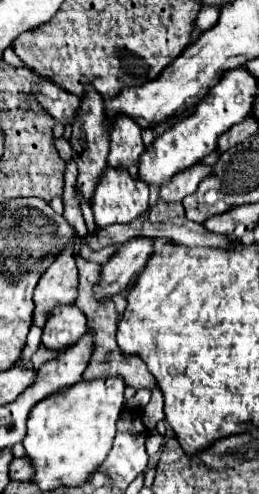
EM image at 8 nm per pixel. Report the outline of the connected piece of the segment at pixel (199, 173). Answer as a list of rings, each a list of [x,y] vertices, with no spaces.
[[[191,165],[189,169],[177,173],[177,177],[173,177],[173,181],[169,181],[169,185],[163,185],[161,187],[161,199],[165,201],[181,201],[183,197],[191,195],[199,181],[205,179],[207,175],[211,173],[211,167],[209,165]]]

